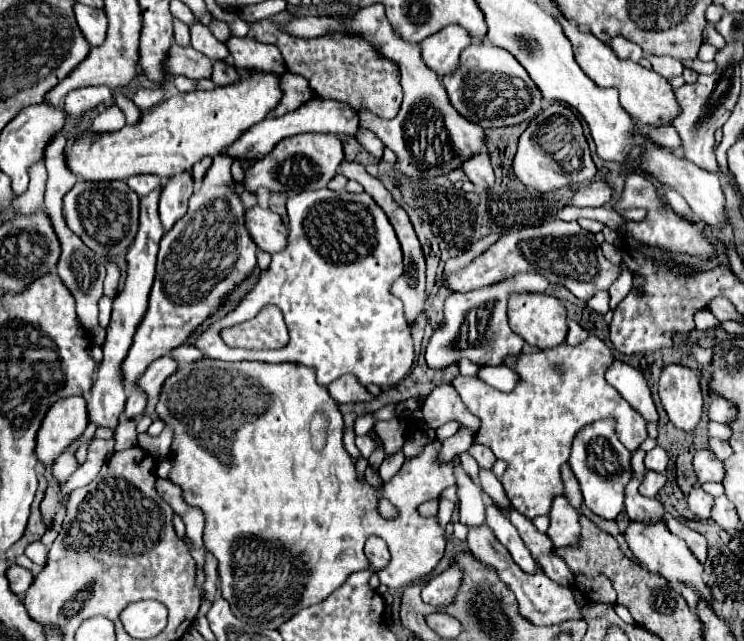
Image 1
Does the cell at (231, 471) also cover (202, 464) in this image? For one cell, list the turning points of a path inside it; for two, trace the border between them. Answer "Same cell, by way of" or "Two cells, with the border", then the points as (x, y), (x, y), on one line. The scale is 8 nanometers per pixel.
Same cell, by way of (221, 476)

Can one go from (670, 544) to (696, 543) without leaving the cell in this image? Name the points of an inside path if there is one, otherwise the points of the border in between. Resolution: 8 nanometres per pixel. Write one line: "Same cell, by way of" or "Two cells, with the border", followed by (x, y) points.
Two cells, with the border (663, 520), (668, 529), (674, 535), (681, 537), (686, 542), (686, 545), (688, 545), (688, 549), (696, 556), (696, 559), (703, 564)

